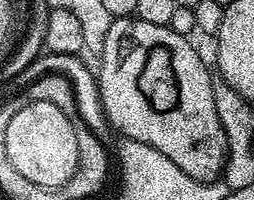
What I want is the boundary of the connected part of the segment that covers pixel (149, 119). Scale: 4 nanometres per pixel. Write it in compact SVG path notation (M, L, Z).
M119 16L105 32L103 53L98 55L99 95L107 125L120 130L126 139L148 142L157 152L169 156L181 172L202 182L214 182L224 173L227 157L227 136L217 118L217 104L213 102L213 74L207 71L203 58L191 47L192 39L171 30L170 26L149 24L134 16Z

